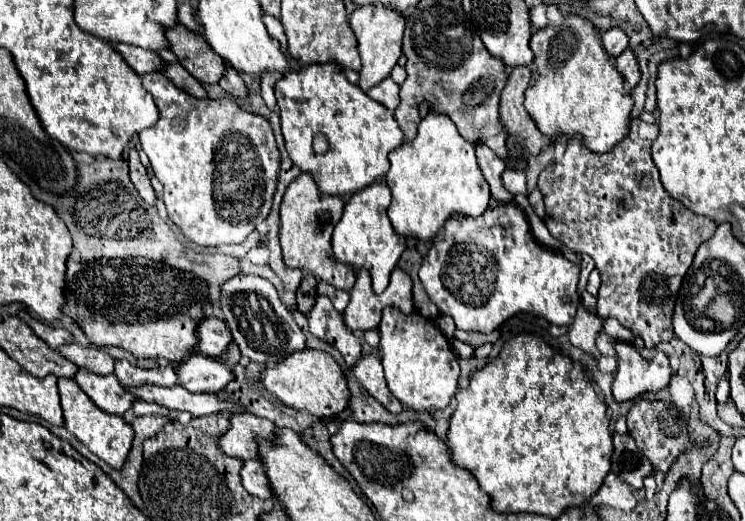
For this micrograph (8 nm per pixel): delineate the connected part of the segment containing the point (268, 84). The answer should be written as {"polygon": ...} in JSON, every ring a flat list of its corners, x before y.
{"polygon":[[264,74,264,78,260,80,260,88,262,88,262,98,266,102,268,108,276,108,276,96,274,96,274,84,282,78,282,74]]}

